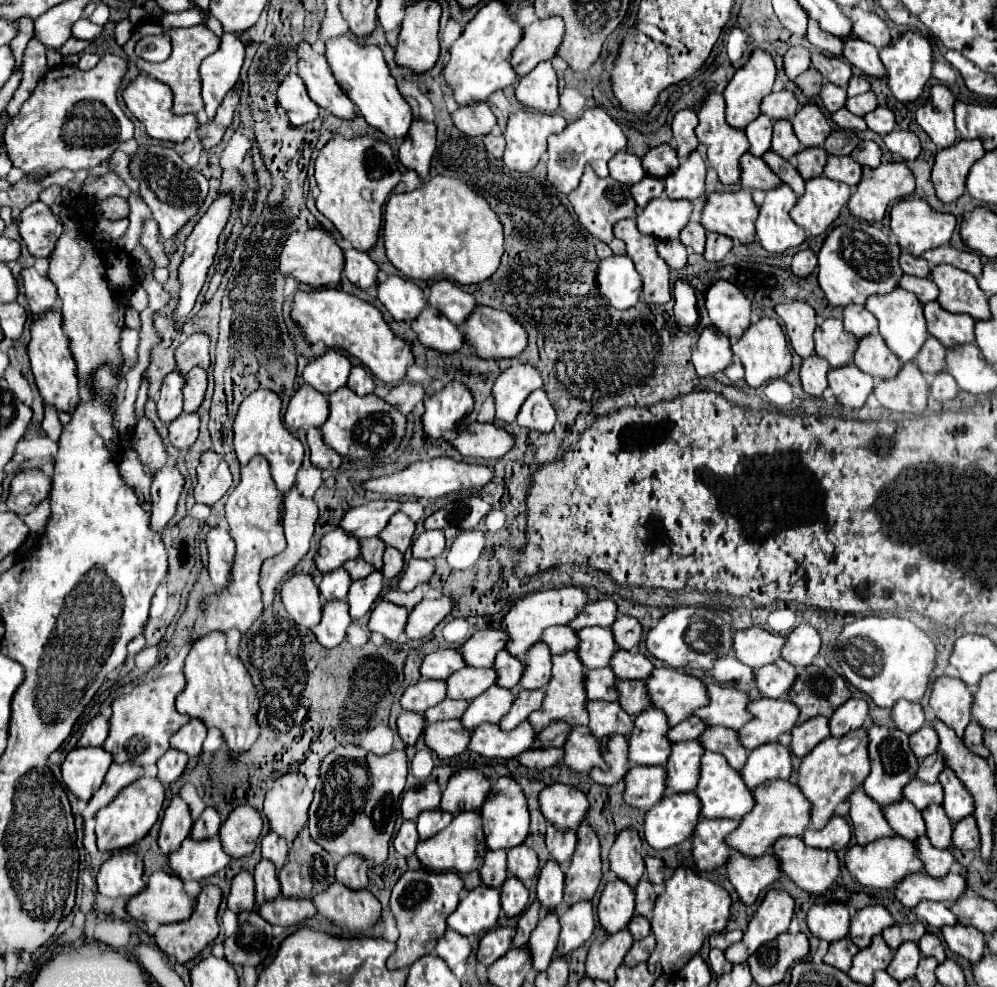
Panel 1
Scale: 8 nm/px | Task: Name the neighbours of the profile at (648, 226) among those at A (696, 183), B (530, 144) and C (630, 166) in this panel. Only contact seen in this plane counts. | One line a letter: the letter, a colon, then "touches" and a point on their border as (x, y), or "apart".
A: touches (676, 198)
B: apart
C: apart

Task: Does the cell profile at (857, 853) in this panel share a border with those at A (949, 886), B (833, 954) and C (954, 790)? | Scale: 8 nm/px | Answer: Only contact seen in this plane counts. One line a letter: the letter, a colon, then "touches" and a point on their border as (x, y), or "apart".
A: touches (905, 877)
B: apart
C: apart

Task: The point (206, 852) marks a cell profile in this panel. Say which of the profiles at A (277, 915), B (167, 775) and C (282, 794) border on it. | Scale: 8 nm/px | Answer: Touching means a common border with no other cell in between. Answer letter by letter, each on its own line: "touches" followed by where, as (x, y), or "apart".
A: apart
B: apart
C: apart

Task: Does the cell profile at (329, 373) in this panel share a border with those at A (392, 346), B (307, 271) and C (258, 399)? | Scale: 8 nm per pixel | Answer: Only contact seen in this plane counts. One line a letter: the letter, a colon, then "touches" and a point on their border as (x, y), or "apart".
A: touches (342, 351)
B: apart
C: apart

